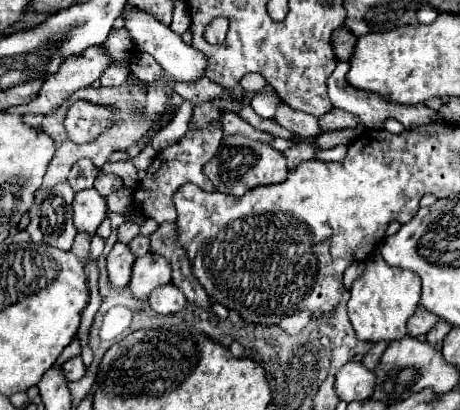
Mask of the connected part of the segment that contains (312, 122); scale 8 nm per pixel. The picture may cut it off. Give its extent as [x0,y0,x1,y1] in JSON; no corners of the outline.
[274,102,322,138]

